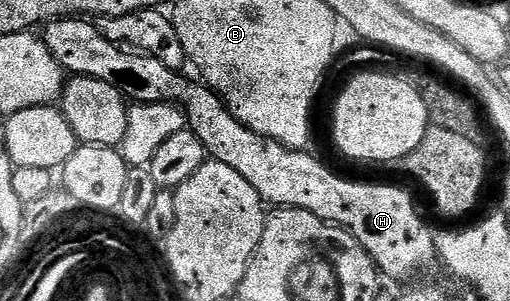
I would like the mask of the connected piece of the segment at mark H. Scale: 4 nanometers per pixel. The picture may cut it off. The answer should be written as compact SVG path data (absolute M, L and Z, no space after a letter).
M65 17L55 21L49 21L43 26L42 39L48 45L48 50L58 59L60 66L69 74L78 77L93 77L102 79L114 87L118 87L124 96L136 103L153 105L159 101L167 101L173 105L179 105L188 119L188 128L202 139L205 154L211 160L226 163L226 167L234 167L254 191L258 191L261 201L272 207L281 209L301 209L310 211L323 221L330 221L333 225L339 225L347 229L358 239L358 243L366 250L376 263L385 278L408 277L419 269L428 269L438 261L438 237L430 226L424 222L422 214L416 210L416 201L404 189L396 185L367 185L364 181L351 181L348 177L339 177L328 165L323 165L316 157L311 157L311 152L302 149L288 149L282 143L272 141L256 133L250 127L246 127L230 112L227 105L221 101L217 93L213 93L207 85L199 80L191 81L183 77L183 72L166 67L156 57L149 57L147 53L133 51L128 47L115 45L110 39L100 34L99 28L91 20Z

